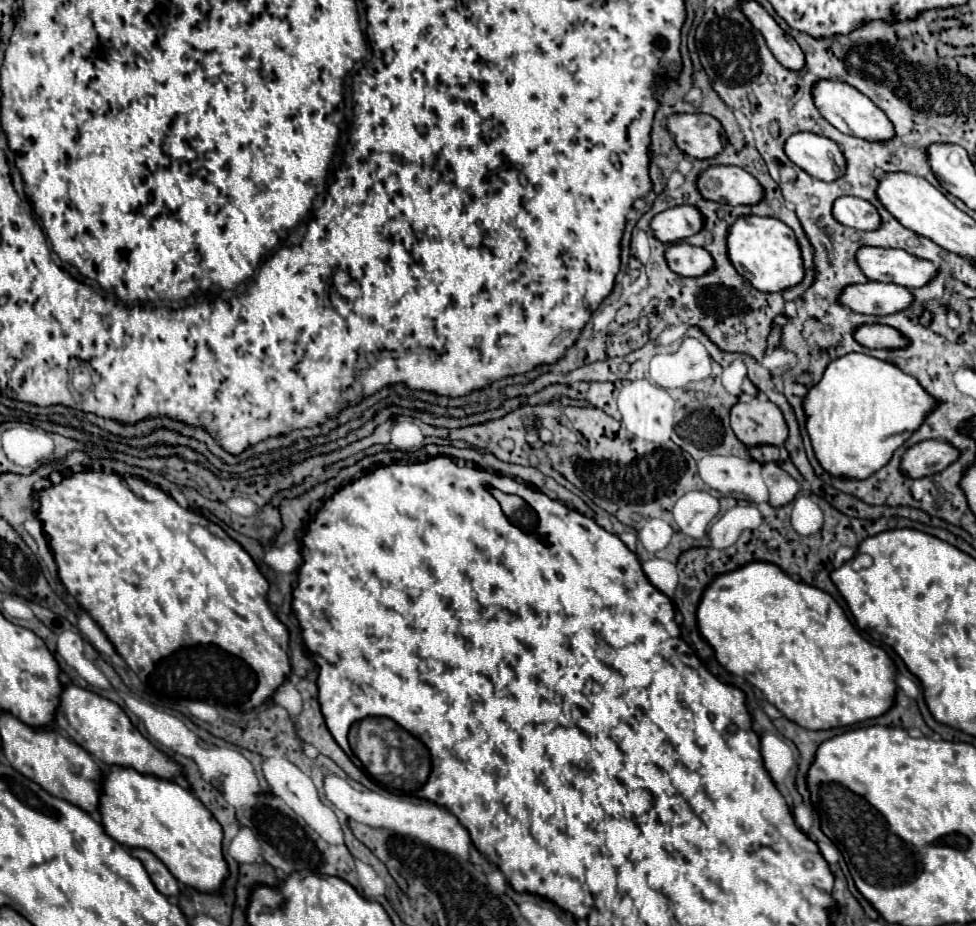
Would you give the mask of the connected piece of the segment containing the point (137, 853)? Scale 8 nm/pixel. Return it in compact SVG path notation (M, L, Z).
M131 849L131 855L137 857L137 859L145 865L145 869L147 869L153 885L155 885L163 895L173 897L173 895L179 893L179 883L177 883L177 879L169 873L169 869L167 869L151 851L147 851L147 849Z

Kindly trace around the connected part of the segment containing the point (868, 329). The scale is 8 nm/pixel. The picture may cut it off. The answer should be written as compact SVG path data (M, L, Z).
M861 325L855 339L869 349L905 349L909 345L909 339L889 325Z

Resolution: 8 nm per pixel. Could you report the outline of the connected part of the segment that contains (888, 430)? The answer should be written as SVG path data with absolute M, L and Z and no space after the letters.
M849 353L831 361L823 379L807 393L803 405L807 413L807 431L817 461L829 475L845 479L865 479L877 469L885 467L893 453L921 427L921 421L925 421L925 417L937 409L937 401L929 397L915 377L903 373L891 363L863 353Z

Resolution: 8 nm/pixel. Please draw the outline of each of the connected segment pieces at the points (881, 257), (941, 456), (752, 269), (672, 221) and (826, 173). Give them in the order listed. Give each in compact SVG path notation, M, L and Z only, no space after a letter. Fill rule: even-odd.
M861 247L857 251L857 263L867 279L895 283L907 289L917 289L937 277L937 267L931 261L903 249Z
M921 441L907 449L901 461L901 471L907 477L919 479L927 475L935 475L941 469L947 469L953 461L957 461L959 449L949 445L947 441Z
M755 215L739 217L729 229L727 245L729 245L731 263L735 265L737 273L763 293L785 291L785 289L801 283L805 277L799 241L797 241L793 229L787 227L779 219L755 217Z
M693 205L667 209L651 221L651 229L655 231L655 237L667 243L693 237L693 233L699 233L703 229L703 225L705 225L705 217L701 217L701 211L693 209Z
M795 133L785 143L785 153L811 177L837 181L845 173L845 155L833 139L815 133Z

